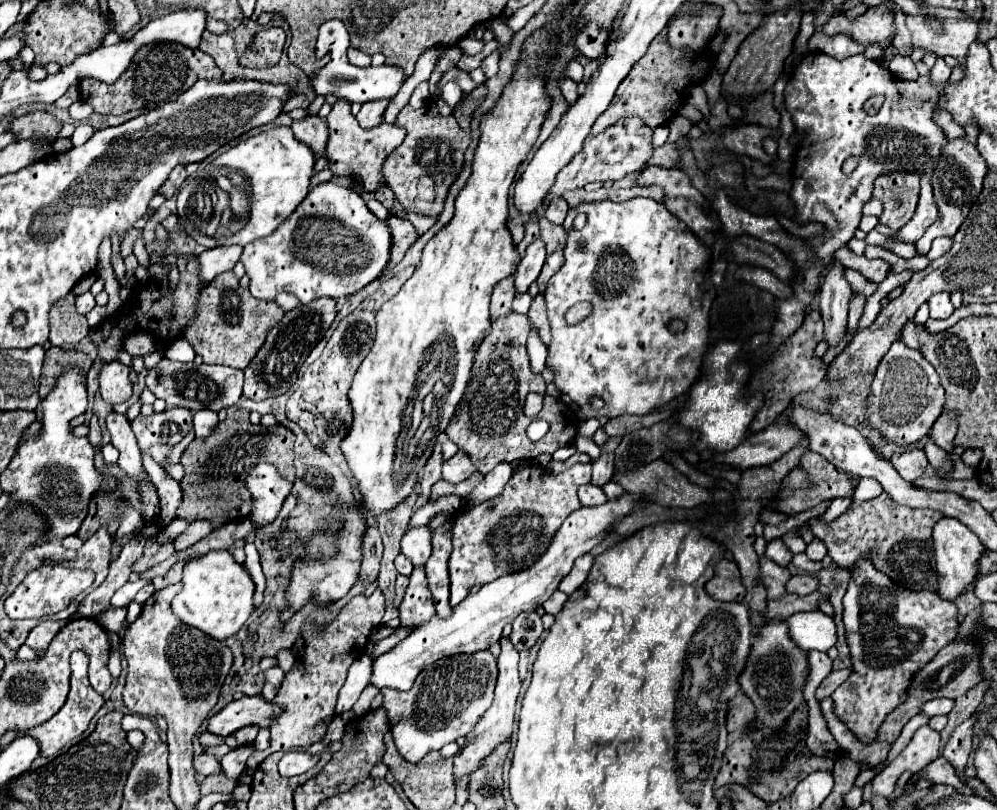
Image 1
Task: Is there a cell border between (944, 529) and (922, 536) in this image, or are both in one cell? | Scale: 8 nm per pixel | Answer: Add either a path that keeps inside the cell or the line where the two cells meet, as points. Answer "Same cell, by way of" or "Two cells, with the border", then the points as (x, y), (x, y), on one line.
Two cells, with the border (937, 592), (938, 574), (936, 571), (936, 564), (934, 559), (932, 533), (934, 525), (943, 516)

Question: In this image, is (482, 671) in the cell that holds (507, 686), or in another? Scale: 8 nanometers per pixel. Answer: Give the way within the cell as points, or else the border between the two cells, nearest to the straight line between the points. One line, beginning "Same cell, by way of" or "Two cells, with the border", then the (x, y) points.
Two cells, with the border (464, 737), (472, 731), (480, 717), (489, 710), (493, 703), (498, 676), (497, 658)

